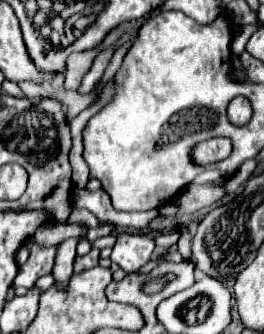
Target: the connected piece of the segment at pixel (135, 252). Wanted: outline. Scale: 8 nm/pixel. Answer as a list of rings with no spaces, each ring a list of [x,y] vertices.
[[[119,232],[111,252],[111,260],[119,264],[125,272],[137,272],[143,264],[151,260],[153,250],[155,250],[153,238]]]

